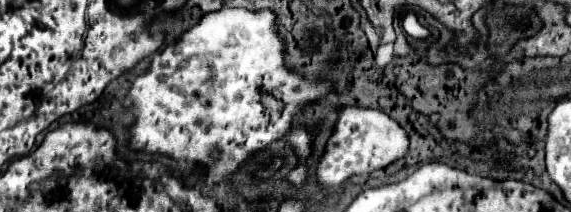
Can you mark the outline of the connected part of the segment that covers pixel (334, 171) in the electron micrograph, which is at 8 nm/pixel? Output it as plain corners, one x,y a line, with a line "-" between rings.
345,108
339,114
337,126
333,136
329,138
327,150
319,160
319,182
327,188
343,184
353,174
371,174
373,170
385,168
387,164
395,162
397,158
405,156
409,146
409,138
405,130
391,120
381,110
371,108

